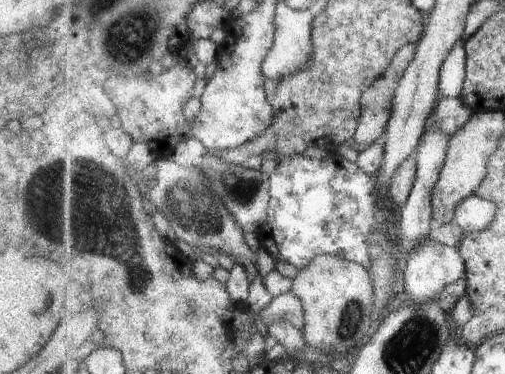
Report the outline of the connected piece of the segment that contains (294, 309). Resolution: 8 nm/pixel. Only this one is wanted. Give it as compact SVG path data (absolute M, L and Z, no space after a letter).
M292 292L273 298L260 312L260 318L267 327L269 322L277 319L287 319L299 331L303 331L305 327L305 313L301 299Z

